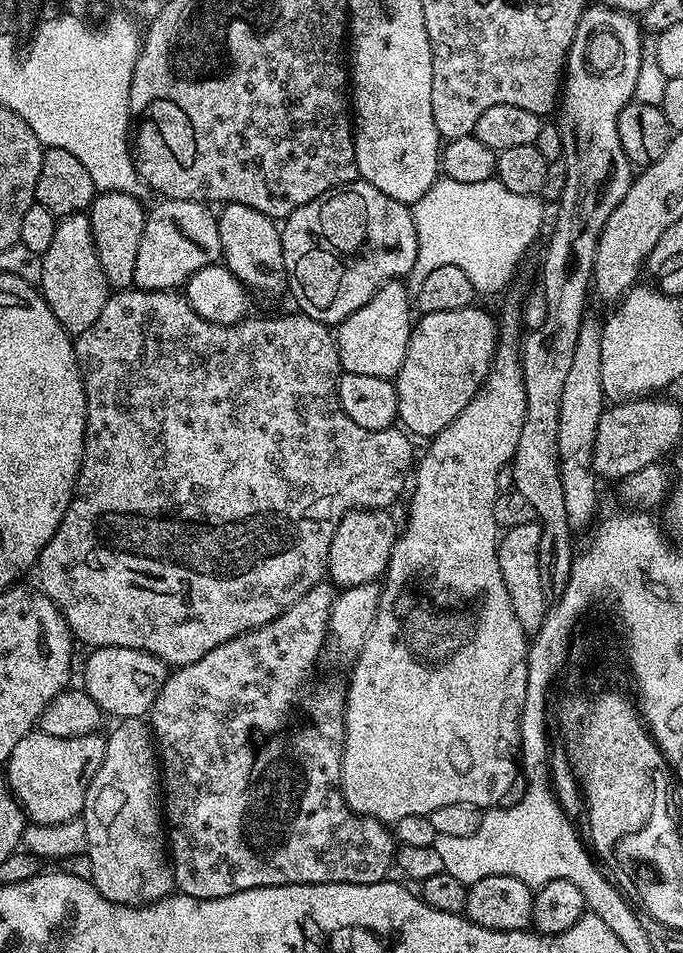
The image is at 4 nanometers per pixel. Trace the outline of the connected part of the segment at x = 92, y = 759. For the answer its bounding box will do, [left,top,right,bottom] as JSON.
[6,730,106,824]

